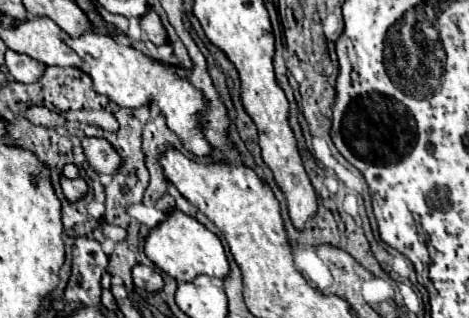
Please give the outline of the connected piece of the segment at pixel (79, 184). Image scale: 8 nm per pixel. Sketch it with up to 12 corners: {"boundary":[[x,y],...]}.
{"boundary":[[61,175],[61,189],[69,203],[81,201],[89,187],[83,177]]}

